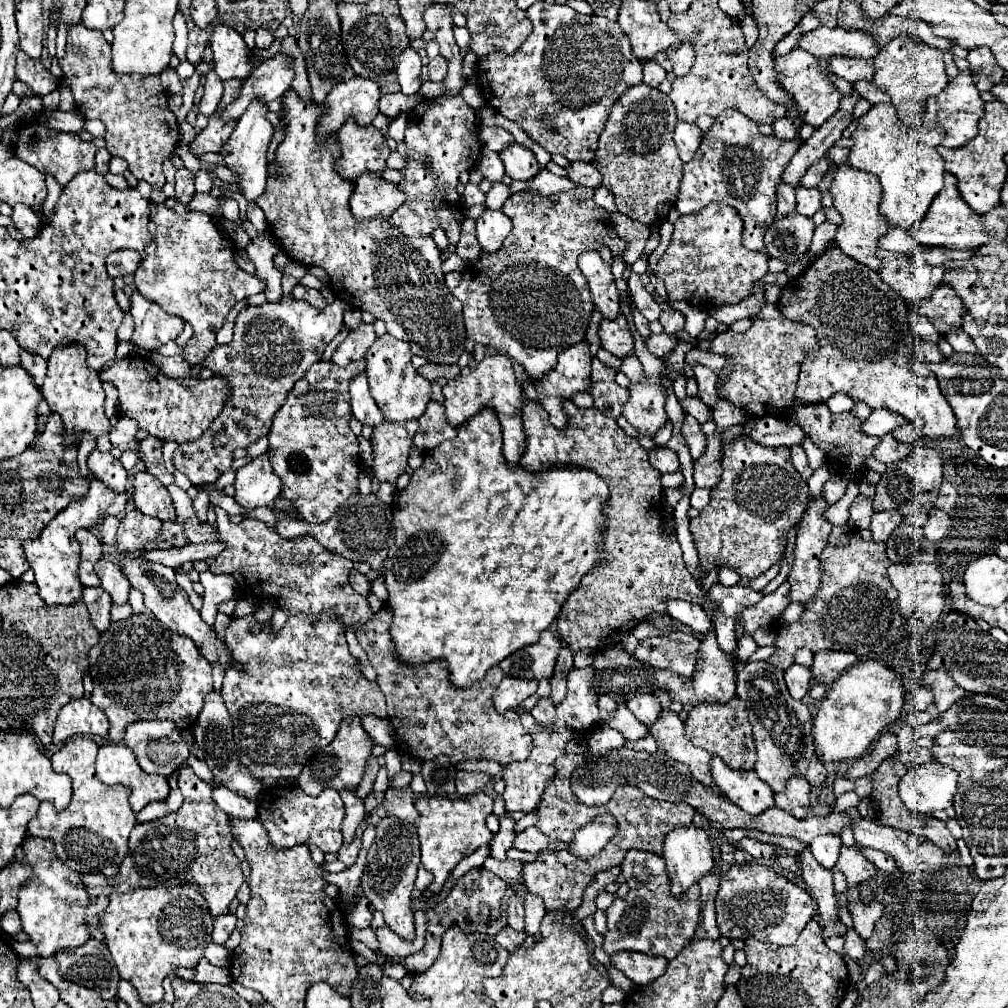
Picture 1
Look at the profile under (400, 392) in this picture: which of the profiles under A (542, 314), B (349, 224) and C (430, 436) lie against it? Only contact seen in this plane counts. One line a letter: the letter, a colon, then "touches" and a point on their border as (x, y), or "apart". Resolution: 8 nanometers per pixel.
A: apart
B: touches (402, 341)
C: touches (424, 412)

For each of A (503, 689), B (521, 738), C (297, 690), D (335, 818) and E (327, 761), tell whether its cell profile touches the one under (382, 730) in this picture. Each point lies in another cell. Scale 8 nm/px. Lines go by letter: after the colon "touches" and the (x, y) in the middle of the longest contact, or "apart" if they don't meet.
A: apart
B: touches (394, 730)
C: touches (374, 715)
D: apart
E: touches (365, 731)

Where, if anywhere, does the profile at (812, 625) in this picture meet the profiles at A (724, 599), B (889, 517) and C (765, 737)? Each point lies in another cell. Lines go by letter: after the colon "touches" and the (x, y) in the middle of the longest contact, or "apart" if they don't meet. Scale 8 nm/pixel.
A: apart
B: touches (874, 538)
C: touches (774, 666)

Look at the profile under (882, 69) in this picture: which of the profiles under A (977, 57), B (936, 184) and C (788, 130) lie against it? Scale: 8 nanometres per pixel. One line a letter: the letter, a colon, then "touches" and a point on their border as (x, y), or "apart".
A: apart
B: touches (898, 117)
C: apart

